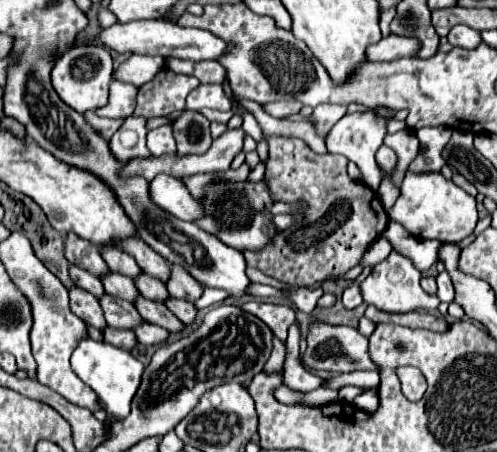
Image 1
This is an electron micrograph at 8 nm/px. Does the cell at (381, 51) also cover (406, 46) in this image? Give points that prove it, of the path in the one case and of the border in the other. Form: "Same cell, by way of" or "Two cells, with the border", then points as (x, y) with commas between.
Same cell, by way of (393, 51)

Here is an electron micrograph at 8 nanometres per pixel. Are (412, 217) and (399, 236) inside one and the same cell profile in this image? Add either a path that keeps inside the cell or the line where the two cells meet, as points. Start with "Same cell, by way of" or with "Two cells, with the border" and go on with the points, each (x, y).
Two cells, with the border (390, 221), (402, 224), (412, 236), (438, 240), (441, 243)

